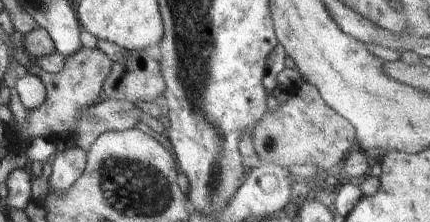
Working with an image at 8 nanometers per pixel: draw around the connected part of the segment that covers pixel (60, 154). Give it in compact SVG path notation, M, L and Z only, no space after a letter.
M74 146L65 149L65 151L57 151L50 159L50 162L52 164L52 175L48 178L49 191L53 190L57 195L59 192L67 191L70 185L73 185L73 182L77 181L77 178L83 173L86 166L86 152L80 147Z

